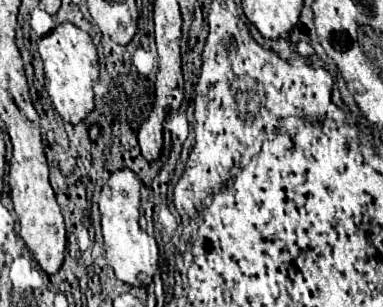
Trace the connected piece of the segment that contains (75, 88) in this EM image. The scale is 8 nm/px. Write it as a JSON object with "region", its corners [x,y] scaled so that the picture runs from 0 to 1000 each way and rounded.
{"region":[[[188,72],[151,78],[131,111],[99,137],[99,169],[120,235],[120,300],[136,319],[146,365],[183,404],[204,404],[245,352],[240,280],[256,261],[256,169],[230,104]]]}

